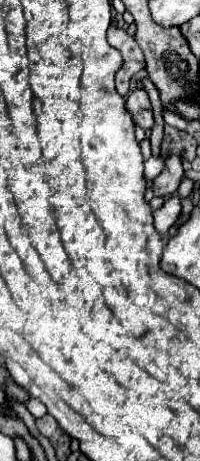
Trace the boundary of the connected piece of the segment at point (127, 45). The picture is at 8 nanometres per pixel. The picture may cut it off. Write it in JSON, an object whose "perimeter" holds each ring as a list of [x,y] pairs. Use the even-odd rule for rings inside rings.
{"perimeter":[[[112,24],[107,31],[107,40],[110,46],[120,50],[124,64],[116,74],[116,90],[120,96],[126,96],[130,92],[130,80],[136,72],[144,68],[144,54],[138,46],[135,38],[130,36],[124,29]]]}

